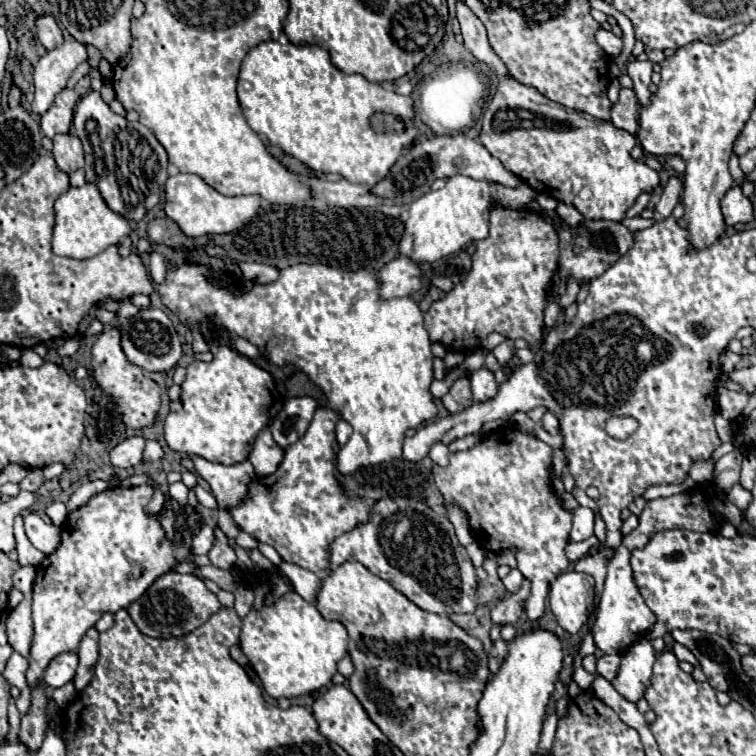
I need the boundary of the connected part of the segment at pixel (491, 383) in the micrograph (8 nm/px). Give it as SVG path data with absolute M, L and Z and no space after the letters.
M480 368L480 370L472 372L470 384L472 384L472 400L474 402L486 402L496 396L498 382L494 380L494 374L488 368Z

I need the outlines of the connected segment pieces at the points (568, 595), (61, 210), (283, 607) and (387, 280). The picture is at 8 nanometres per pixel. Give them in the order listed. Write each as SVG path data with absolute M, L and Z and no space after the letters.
M572 570L560 574L552 582L548 604L558 624L566 632L578 634L594 610L594 596L594 578L590 574Z
M86 182L82 188L70 188L66 194L62 194L56 200L56 226L52 236L52 252L58 256L68 258L92 258L100 252L104 252L108 246L118 244L124 236L132 232L130 222L126 218L120 218L114 210L108 210L108 204L104 198L100 198L100 190L96 190L96 184Z
M294 590L276 598L274 604L264 604L262 608L250 608L248 616L242 618L242 634L240 634L240 650L252 664L258 674L264 690L272 698L298 698L310 692L318 692L328 686L332 676L336 674L338 660L346 654L348 632L336 620L324 620L314 604L300 598Z
M400 256L380 268L380 280L380 298L388 300L408 296L410 292L422 288L422 268L408 256Z

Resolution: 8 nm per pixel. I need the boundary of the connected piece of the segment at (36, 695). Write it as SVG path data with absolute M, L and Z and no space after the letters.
M40 684L38 688L32 690L32 706L28 714L22 716L22 730L20 730L20 742L28 748L30 754L34 754L42 742L44 742L44 732L48 726L46 720L46 700L48 700L48 688Z

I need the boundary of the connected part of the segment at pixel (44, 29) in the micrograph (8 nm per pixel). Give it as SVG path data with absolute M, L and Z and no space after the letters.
M40 14L40 16L36 16L36 36L44 44L44 48L60 46L62 40L64 40L62 30L56 24L52 14Z

